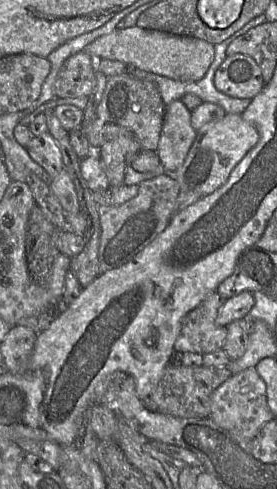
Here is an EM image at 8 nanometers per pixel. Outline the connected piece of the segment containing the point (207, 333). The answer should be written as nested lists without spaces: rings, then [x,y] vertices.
[[[213,292],[182,318],[180,334],[174,343],[176,355],[185,352],[204,355],[223,347],[227,328],[218,326],[216,317],[225,301],[226,298]]]

